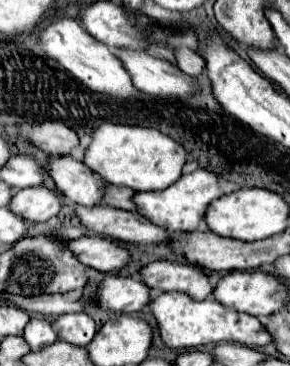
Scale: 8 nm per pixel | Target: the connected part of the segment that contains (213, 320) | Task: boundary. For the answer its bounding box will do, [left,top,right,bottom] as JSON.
[149,292,271,348]

